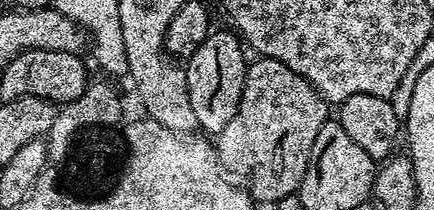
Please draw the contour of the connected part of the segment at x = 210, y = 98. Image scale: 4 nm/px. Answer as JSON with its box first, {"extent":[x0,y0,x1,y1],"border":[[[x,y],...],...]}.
{"extent":[185,31,249,134],"border":[[[212,31],[185,64],[189,103],[193,106],[199,128],[207,134],[218,134],[225,130],[225,126],[229,126],[233,114],[237,114],[245,86],[249,60],[248,57],[243,57],[243,52],[239,49],[240,37],[234,31],[231,32]]]}

